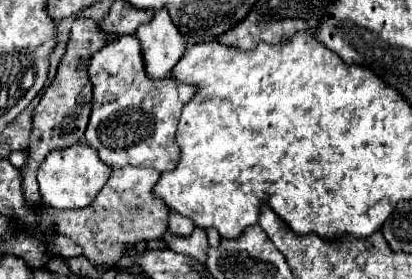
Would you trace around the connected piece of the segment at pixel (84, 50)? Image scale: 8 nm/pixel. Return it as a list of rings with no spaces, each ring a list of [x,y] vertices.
[[[83,16],[75,18],[73,28],[71,28],[71,36],[69,36],[69,44],[67,44],[67,52],[61,58],[57,76],[45,88],[45,94],[43,94],[39,106],[35,108],[35,116],[33,116],[29,164],[25,168],[21,168],[25,198],[31,198],[31,204],[37,204],[37,198],[39,198],[35,172],[37,172],[39,164],[45,160],[45,156],[55,148],[65,148],[65,146],[79,142],[79,138],[85,134],[89,114],[91,114],[91,100],[93,100],[93,84],[87,74],[87,64],[89,64],[89,58],[99,48],[109,44],[111,40],[115,40],[115,38],[111,38],[107,32],[103,32],[95,20],[83,18]]]

